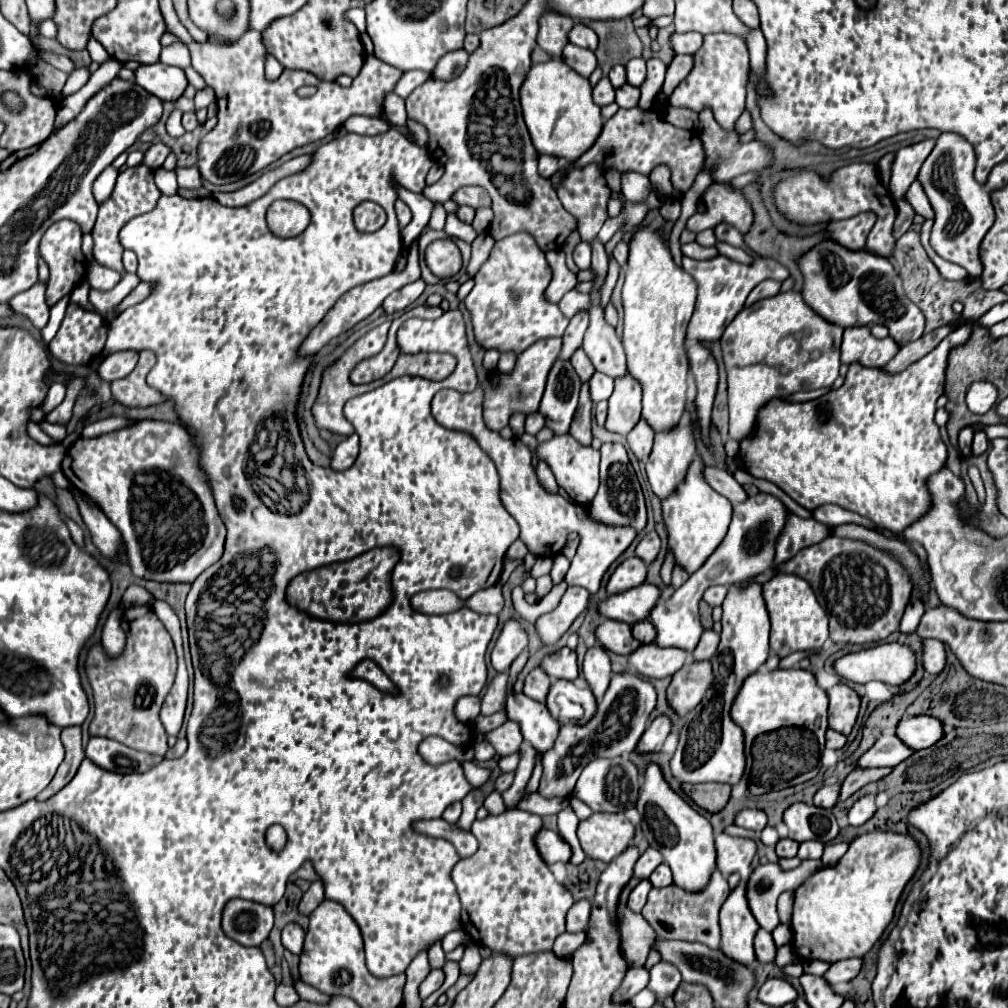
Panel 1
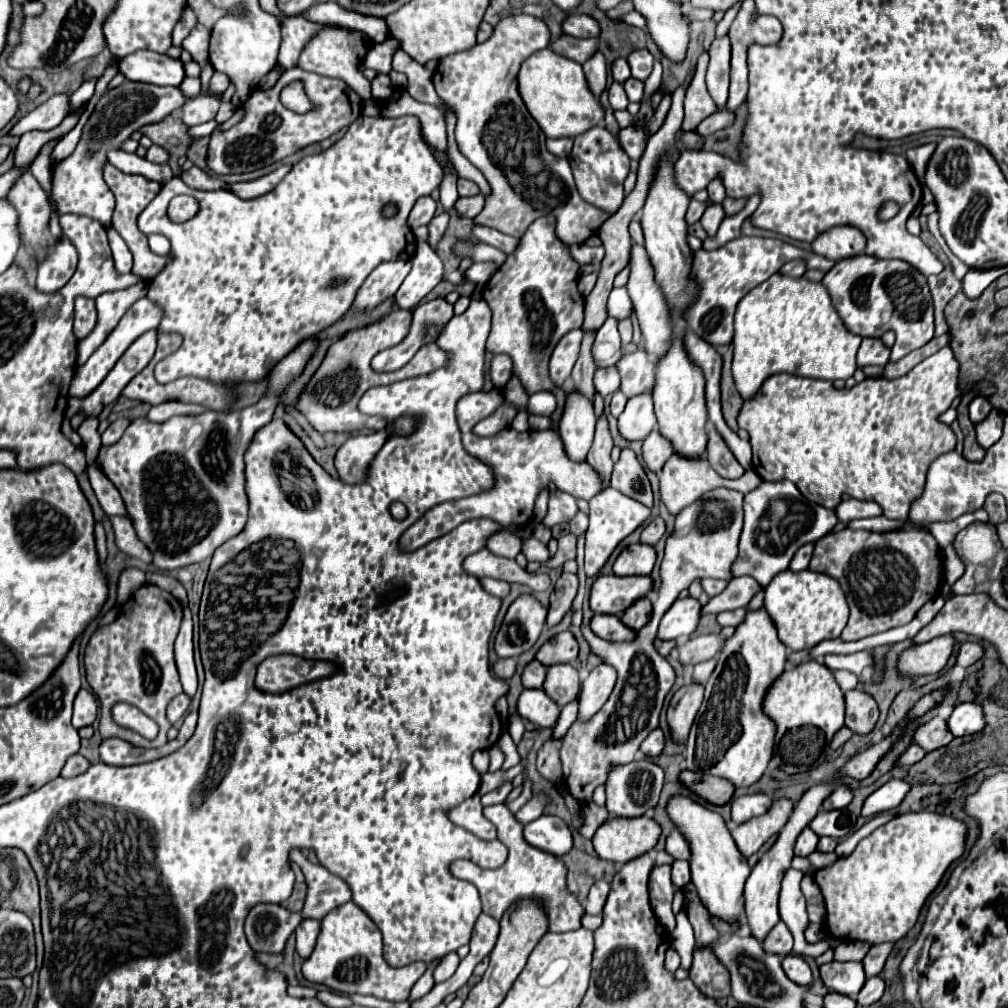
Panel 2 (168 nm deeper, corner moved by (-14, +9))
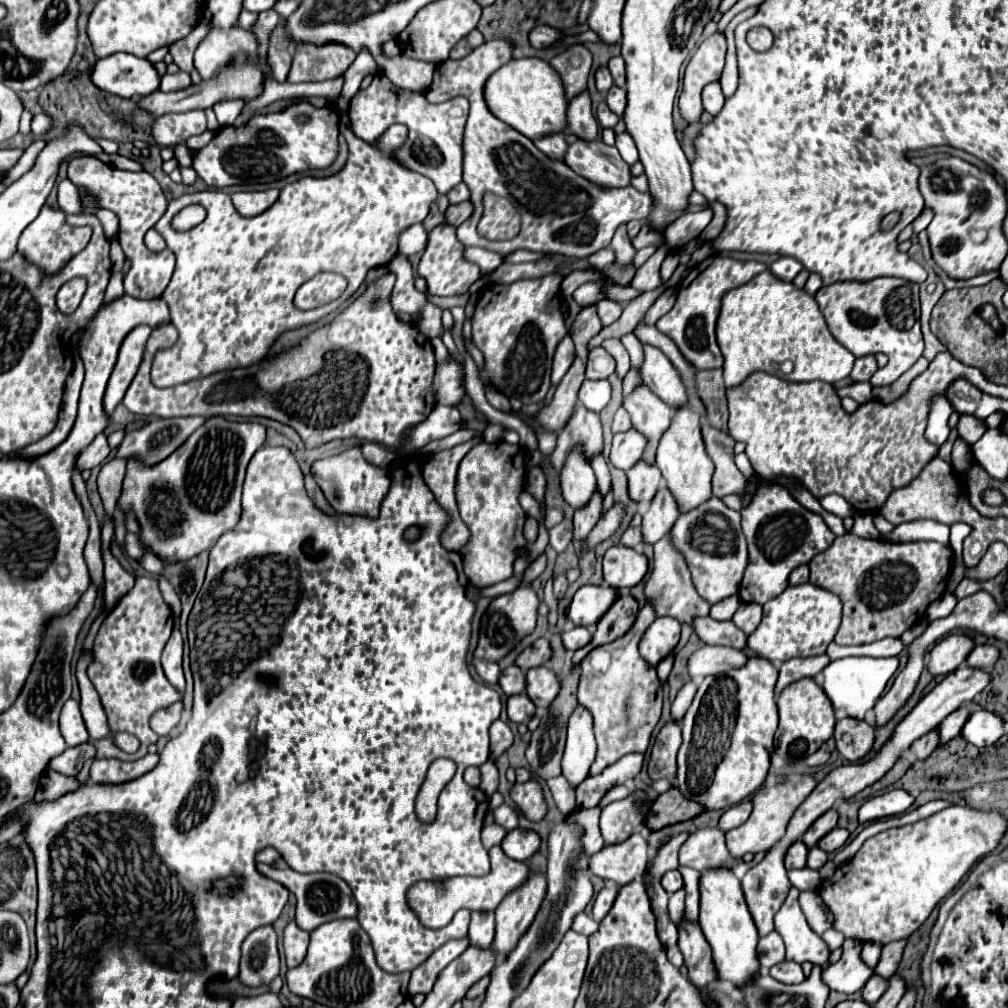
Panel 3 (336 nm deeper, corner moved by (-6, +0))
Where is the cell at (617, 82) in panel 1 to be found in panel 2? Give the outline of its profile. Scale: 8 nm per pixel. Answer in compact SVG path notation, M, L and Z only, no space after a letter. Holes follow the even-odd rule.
M616 59L612 65L612 77L618 83L624 83L626 79L630 79L630 65L626 63L626 59Z

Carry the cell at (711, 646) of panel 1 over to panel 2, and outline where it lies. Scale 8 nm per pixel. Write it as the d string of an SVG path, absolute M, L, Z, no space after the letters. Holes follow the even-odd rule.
M708 659L708 661L702 661L698 665L694 665L694 675L692 675L692 681L698 681L698 683L706 683L706 679L710 677L710 673L714 671L716 667L716 661L714 659Z

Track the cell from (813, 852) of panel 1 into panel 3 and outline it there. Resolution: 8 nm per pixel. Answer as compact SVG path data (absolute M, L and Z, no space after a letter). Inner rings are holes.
M816 846L808 852L808 868L812 868L812 870L820 870L826 864L826 860L828 860L828 854L818 850Z

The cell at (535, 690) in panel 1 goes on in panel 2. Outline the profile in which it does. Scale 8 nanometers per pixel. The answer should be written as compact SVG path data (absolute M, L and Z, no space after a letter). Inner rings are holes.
M536 659L532 663L526 665L524 673L522 673L522 685L524 687L542 687L542 683L546 681L546 667L542 663L538 663Z

